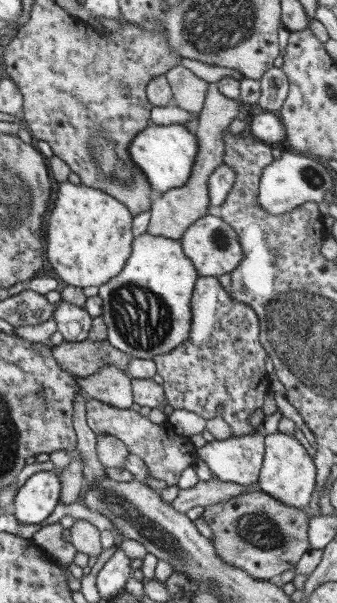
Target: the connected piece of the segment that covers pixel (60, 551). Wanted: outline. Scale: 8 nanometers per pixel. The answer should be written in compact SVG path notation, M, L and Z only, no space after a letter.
M57 522L40 528L32 536L44 553L55 558L61 565L69 565L74 562L78 550L65 537L66 531L61 523Z

